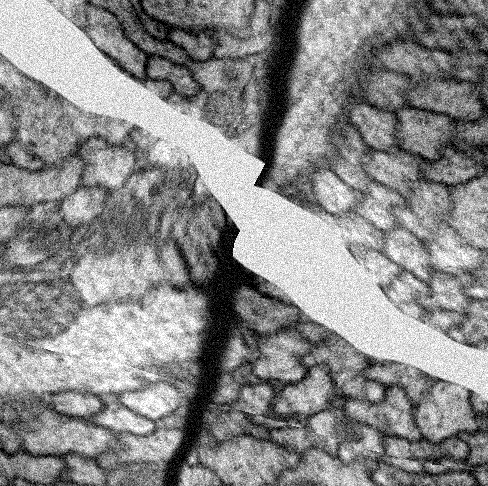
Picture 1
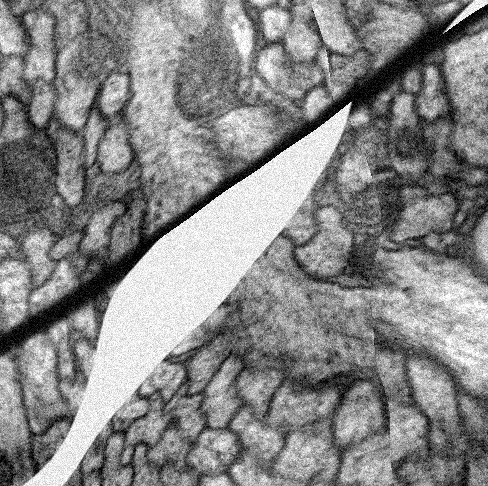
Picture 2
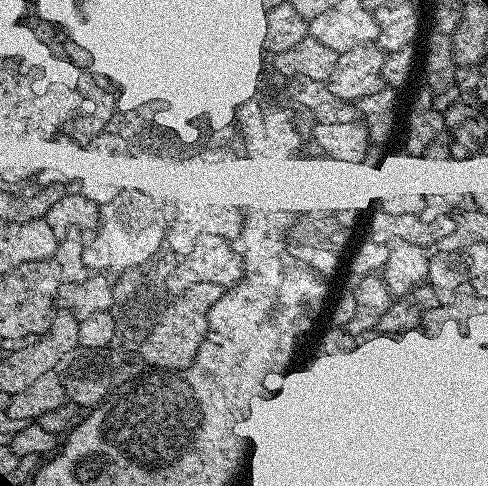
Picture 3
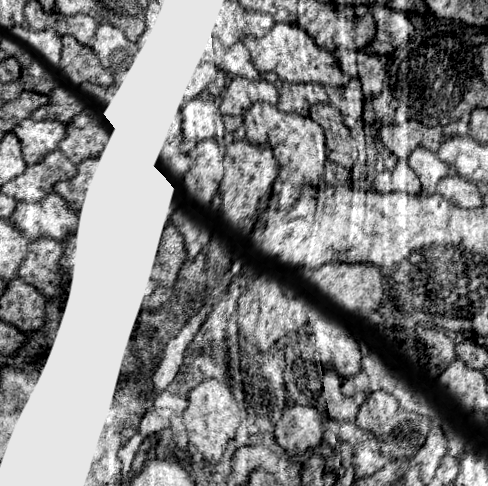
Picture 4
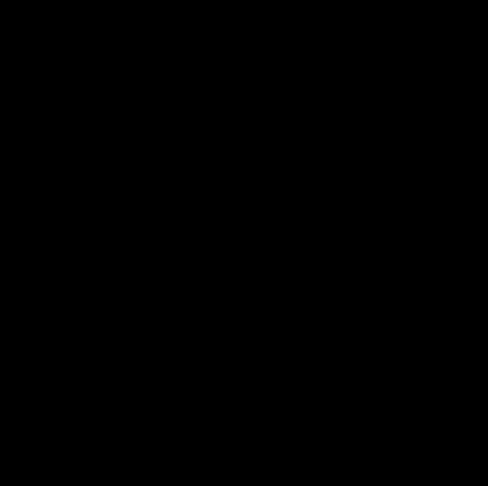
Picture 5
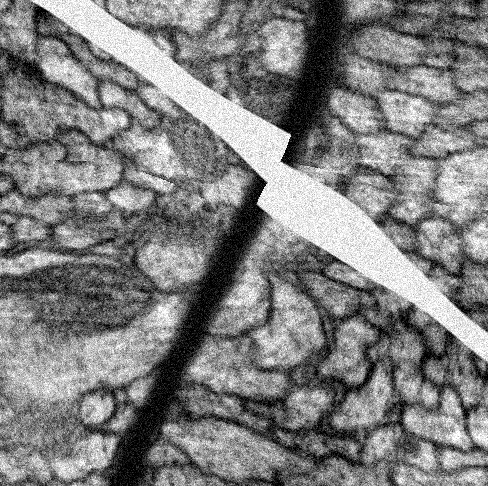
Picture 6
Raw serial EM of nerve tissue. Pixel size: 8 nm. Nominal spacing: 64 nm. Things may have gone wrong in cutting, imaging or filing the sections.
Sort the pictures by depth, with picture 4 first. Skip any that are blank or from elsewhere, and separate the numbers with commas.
4, 3, 1, 6, 2

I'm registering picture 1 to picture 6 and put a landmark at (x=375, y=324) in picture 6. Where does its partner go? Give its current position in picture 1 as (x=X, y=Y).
(x=313, y=340)

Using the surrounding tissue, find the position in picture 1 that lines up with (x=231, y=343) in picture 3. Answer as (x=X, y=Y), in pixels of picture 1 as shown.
(x=146, y=325)

